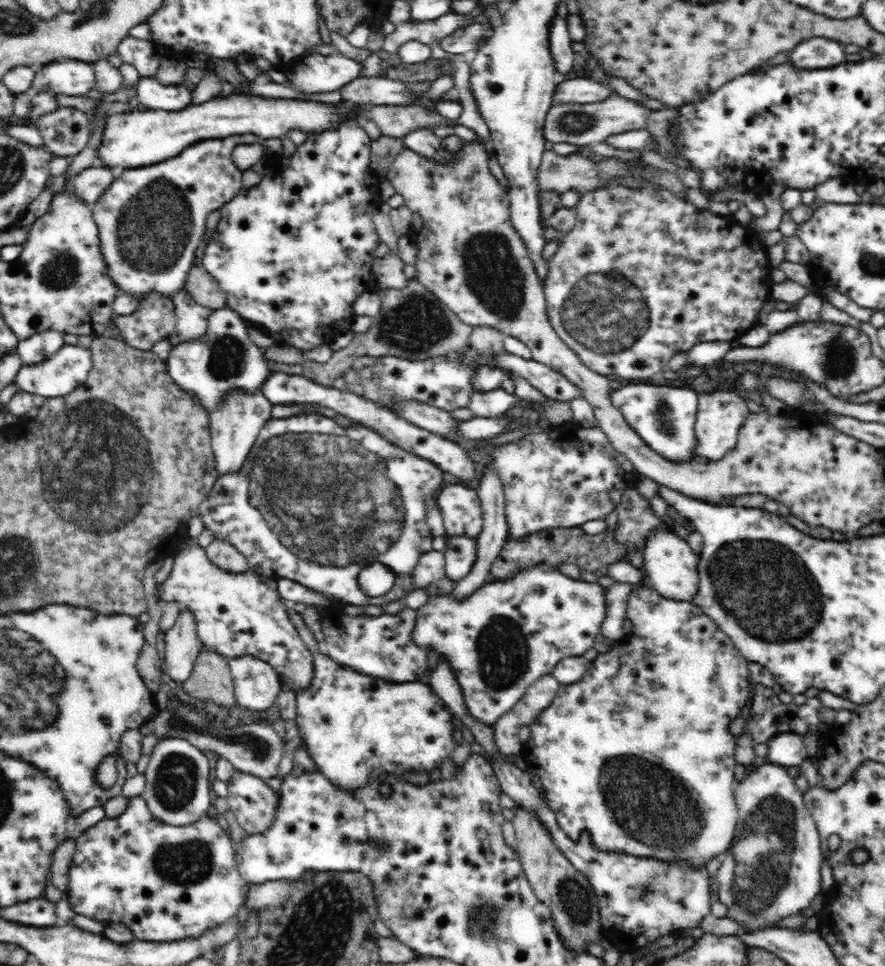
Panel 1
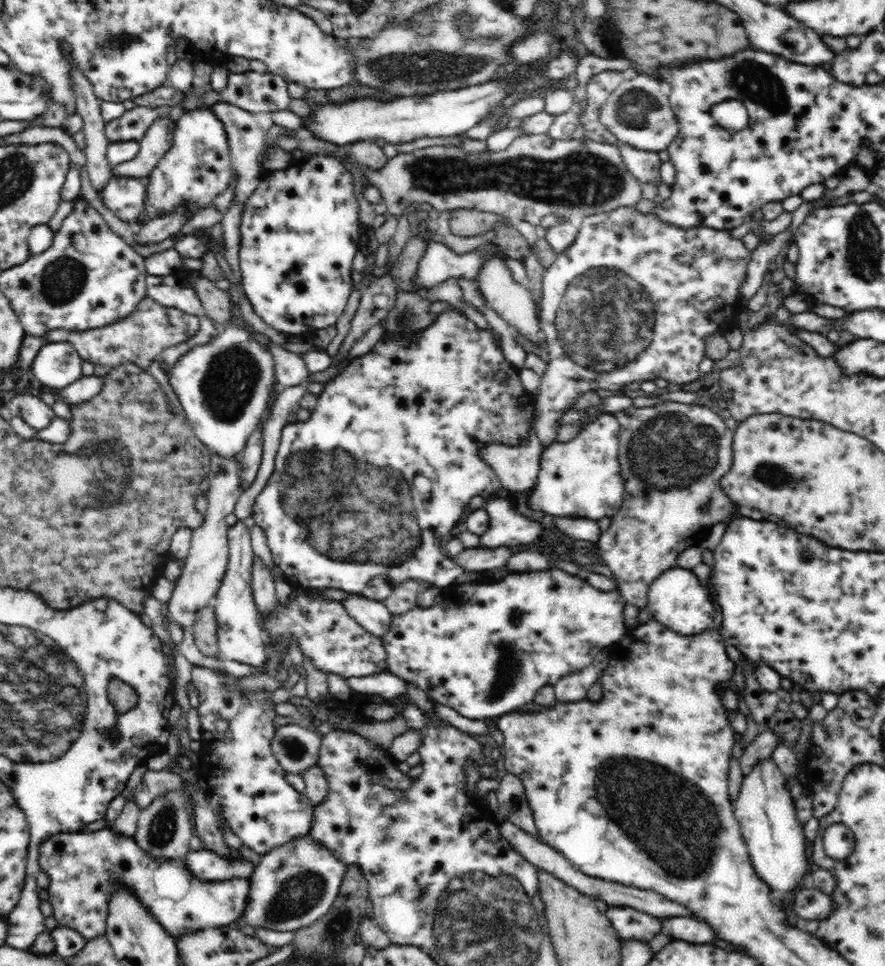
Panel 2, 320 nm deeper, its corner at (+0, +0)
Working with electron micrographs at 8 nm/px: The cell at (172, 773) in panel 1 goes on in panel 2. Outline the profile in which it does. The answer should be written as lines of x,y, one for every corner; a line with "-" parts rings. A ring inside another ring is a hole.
184,789
167,793
154,800
148,808
140,811
137,822
137,831
133,839
137,845
151,858
164,862
174,859
183,859
190,849
190,838
195,835
191,802

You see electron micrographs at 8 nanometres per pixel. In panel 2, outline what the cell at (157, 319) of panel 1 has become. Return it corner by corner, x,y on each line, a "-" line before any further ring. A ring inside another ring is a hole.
145,296
137,308
123,320
105,327
94,327
85,331
70,331
56,329
46,334
45,342
69,342
77,351
82,360
102,366
118,366
124,362
133,362
136,366
148,370
166,348
176,346
190,340
198,333
200,320
196,316
181,312
178,308
164,307
154,299

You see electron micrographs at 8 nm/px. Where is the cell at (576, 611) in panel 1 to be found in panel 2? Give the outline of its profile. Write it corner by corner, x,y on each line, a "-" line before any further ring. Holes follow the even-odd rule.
557,567
528,572
528,574
526,572
518,574
518,571
514,571
514,574
508,572
500,580
493,580
488,583
462,583
458,587
456,596
450,598
448,602
440,602
430,606
430,608
416,606
408,612
392,616
390,628
382,638
383,647
387,653
388,672
420,688
432,702
450,707
465,718
482,721
483,719
502,717
509,711
529,707
540,688
544,686
555,687
558,680
589,667
597,655
604,653
607,648
615,647
628,630
627,626
624,625
627,622
624,615
626,607
627,604
620,595
620,591
602,592
594,588
587,580
578,577
578,575
569,574

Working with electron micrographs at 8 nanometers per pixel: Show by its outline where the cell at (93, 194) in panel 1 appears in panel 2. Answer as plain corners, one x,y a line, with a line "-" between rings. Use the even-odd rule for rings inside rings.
113,176
100,192
100,198
121,221
141,226
148,222
146,188
142,177

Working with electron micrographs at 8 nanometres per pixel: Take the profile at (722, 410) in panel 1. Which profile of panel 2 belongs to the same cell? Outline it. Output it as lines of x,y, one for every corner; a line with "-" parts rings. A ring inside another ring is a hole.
670,401
659,403
652,407
637,408
632,406
624,411
615,412
613,415
618,419
620,425
618,435
618,461
621,477
624,479
625,495
622,506
611,516
611,525
607,530
601,533
600,538
597,540
596,548
598,549
603,564
608,565
612,574
617,578
617,586
619,586
617,590
620,591
620,595
622,595
627,606
634,606
638,611
648,605
647,592
650,584
652,584
662,572
666,572
666,570
672,568
672,566
677,566
676,558
680,556
680,553
686,550
686,548
690,548
690,546
700,545
702,541
708,538
713,526
716,526
718,522
730,520
732,512
736,510
738,504
730,500
730,497
726,496
726,493
722,491
722,487
720,486
720,478
730,470
730,466
732,466
733,462
733,432
726,427
722,418
712,412
710,408
694,403
683,404

